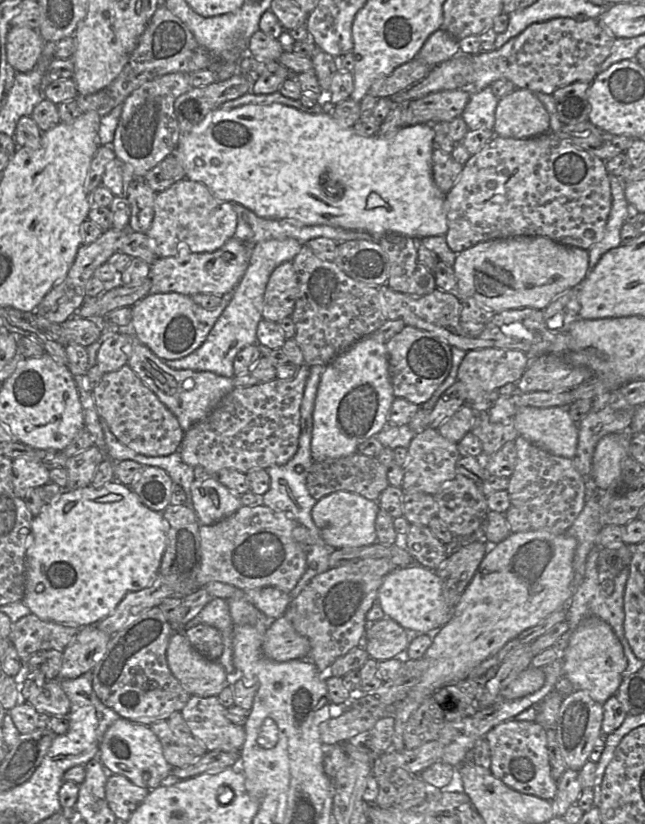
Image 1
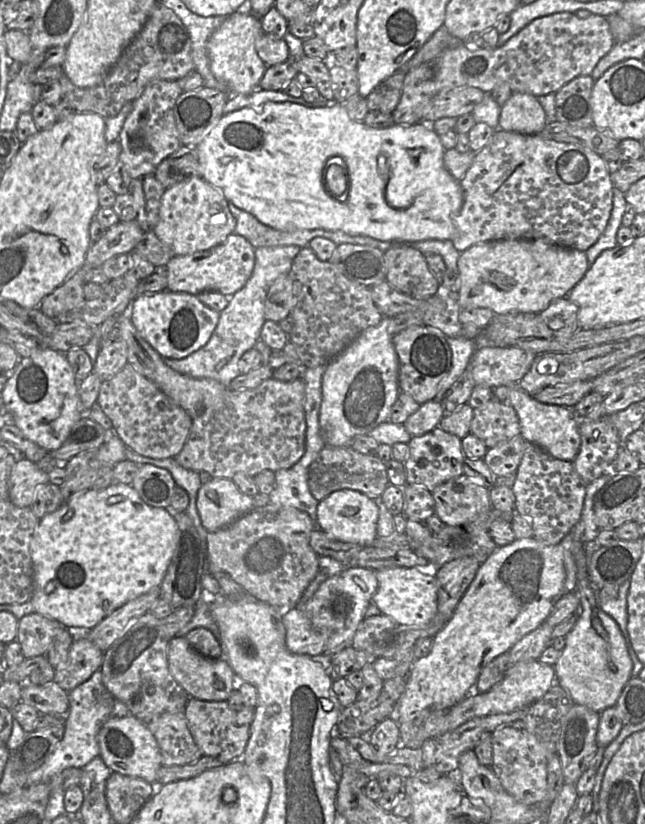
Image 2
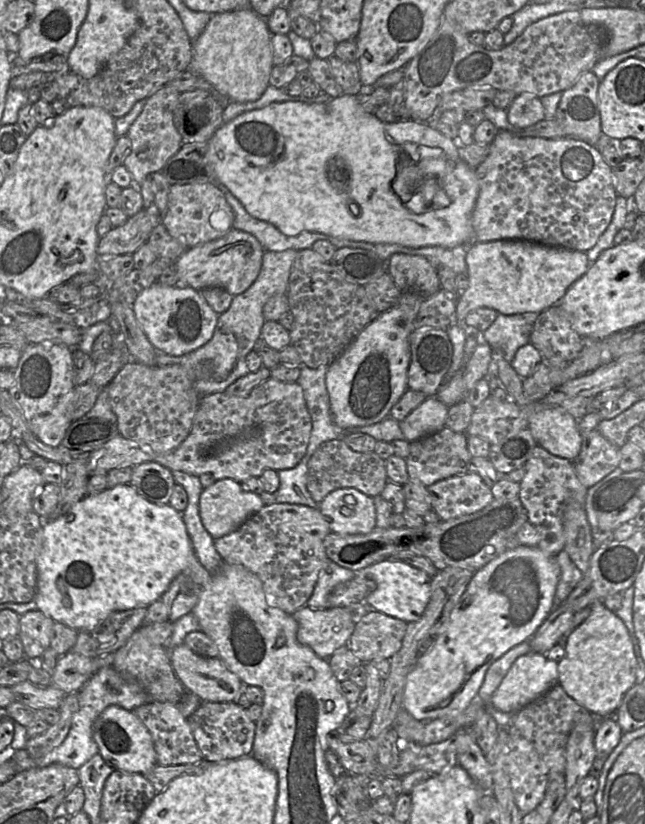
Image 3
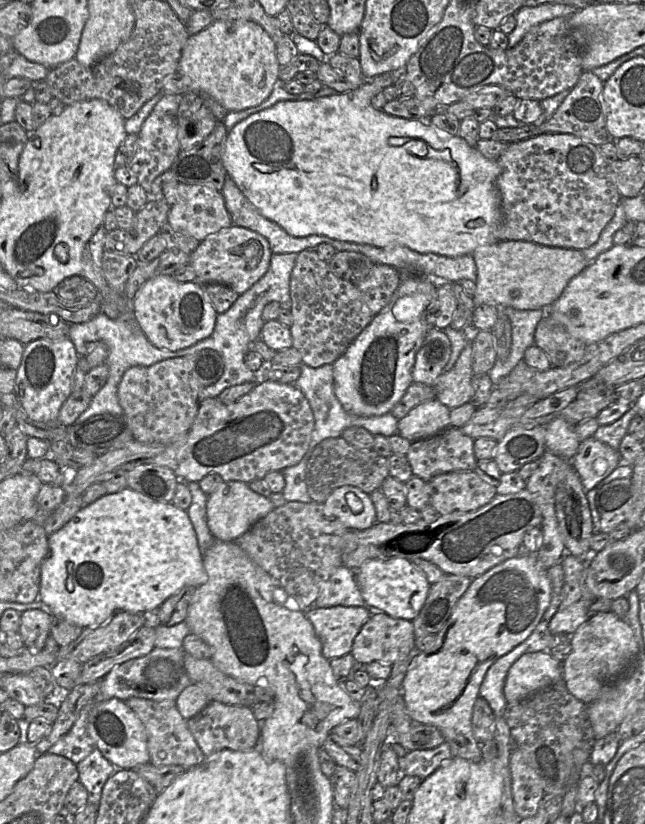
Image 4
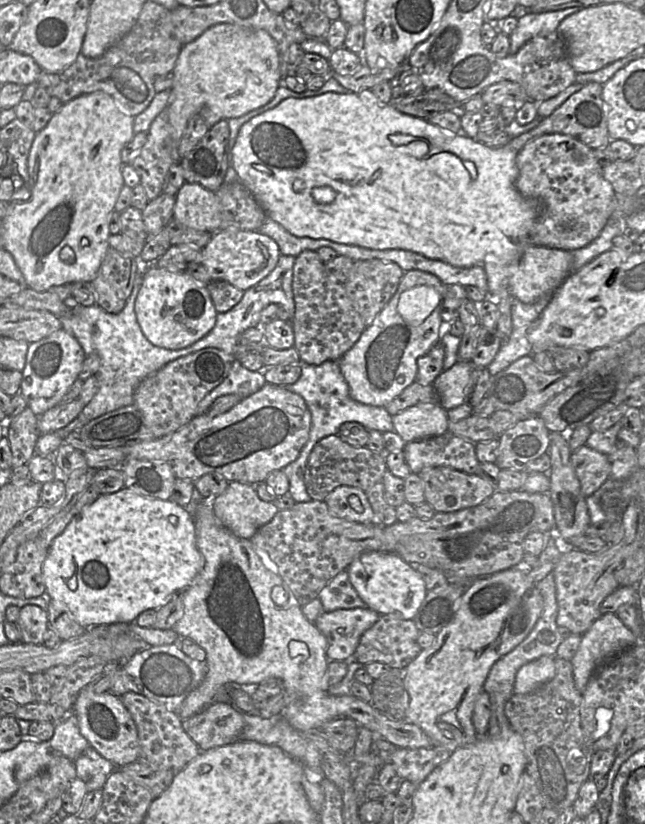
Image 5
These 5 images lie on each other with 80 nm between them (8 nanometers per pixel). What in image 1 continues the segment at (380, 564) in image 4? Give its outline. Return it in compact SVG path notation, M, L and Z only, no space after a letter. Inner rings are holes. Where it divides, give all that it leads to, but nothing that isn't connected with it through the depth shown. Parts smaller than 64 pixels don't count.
M419 564L396 568L388 573L378 590L377 603L386 617L396 621L410 635L427 634L433 637L453 616L453 608L444 599L436 572Z

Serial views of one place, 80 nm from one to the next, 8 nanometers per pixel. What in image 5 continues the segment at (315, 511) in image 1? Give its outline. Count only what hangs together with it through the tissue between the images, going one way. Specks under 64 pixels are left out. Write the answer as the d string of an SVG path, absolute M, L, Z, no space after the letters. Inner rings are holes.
M339 486L332 490L324 502L330 514L337 518L361 524L377 521L366 492L357 487Z

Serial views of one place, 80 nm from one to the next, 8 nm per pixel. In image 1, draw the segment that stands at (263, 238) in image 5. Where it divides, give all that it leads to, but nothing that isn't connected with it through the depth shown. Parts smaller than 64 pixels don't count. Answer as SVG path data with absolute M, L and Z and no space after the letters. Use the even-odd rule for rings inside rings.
M232 237L214 252L158 258L150 265L150 294L175 292L188 296L216 294L222 297L234 290L240 283L249 266L254 246L247 245L240 239Z

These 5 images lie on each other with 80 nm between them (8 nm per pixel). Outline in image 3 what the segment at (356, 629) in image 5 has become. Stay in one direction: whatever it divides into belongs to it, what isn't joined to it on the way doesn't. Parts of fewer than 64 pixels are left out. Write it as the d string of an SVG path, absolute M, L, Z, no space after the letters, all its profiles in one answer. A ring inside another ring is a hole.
M362 605L357 608L312 609L302 607L292 614L298 624L297 640L309 646L318 657L329 659L344 648L362 617Z

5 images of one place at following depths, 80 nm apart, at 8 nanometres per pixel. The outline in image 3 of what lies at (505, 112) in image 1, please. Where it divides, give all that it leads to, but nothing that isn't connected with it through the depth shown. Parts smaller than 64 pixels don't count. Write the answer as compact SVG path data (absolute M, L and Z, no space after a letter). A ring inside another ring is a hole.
M516 95L506 111L508 121L515 130L523 130L545 118L540 99L533 95Z

